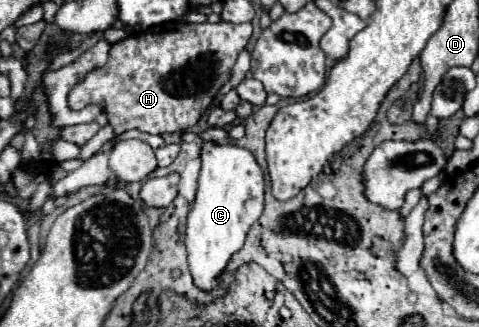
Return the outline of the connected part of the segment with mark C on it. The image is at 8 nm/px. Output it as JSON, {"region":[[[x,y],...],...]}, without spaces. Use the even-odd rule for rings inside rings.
{"region":[[[206,142],[202,148],[202,170],[198,178],[198,192],[188,214],[186,248],[188,266],[194,284],[210,292],[230,262],[230,258],[244,246],[250,226],[260,218],[264,208],[264,172],[254,160],[252,152],[234,144],[218,146]]]}

